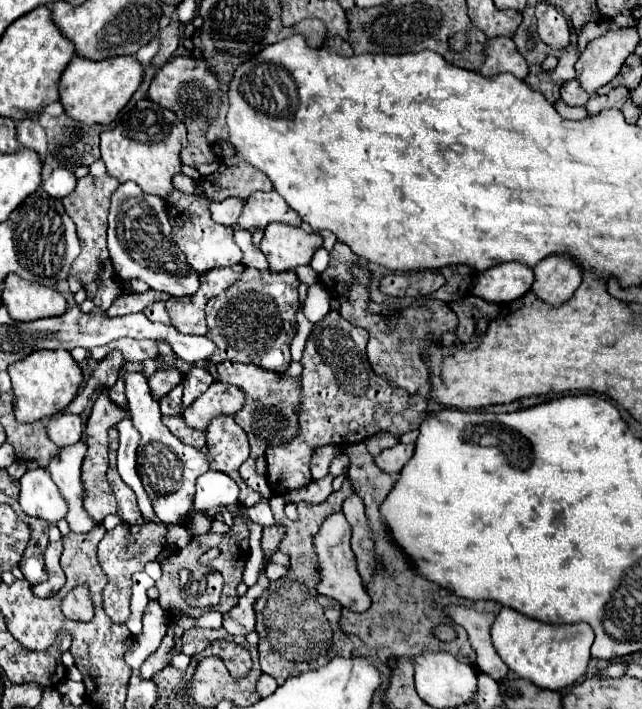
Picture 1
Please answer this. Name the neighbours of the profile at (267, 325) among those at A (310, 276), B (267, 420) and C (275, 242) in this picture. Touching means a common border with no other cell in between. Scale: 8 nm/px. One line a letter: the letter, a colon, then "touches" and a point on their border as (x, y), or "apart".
A: touches (296, 276)
B: touches (251, 364)
C: touches (281, 271)

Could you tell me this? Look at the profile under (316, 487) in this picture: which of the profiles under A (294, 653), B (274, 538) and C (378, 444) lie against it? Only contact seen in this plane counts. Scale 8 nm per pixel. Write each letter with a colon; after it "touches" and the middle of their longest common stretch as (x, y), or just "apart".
A: touches (314, 503)
B: apart
C: apart

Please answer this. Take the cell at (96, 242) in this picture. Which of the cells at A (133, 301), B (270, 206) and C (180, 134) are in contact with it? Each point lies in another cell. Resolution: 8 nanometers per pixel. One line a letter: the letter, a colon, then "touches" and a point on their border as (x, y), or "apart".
A: touches (114, 300)
B: apart
C: touches (114, 177)

